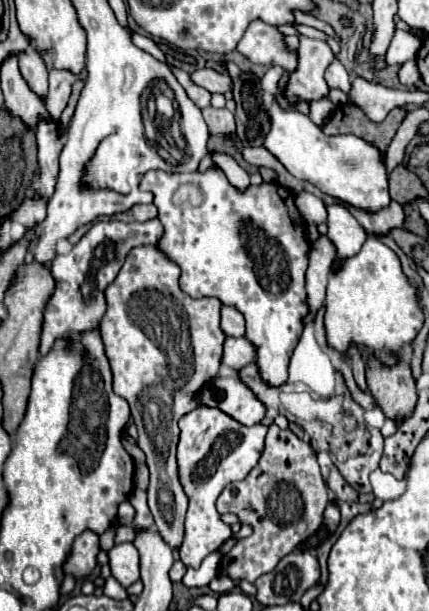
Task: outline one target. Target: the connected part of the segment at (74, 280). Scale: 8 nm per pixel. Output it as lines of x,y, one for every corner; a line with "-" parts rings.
159,219
145,223
123,223
123,221
97,221
81,241
67,255
59,255
51,263
51,273
57,283
45,307
45,321
41,333
41,355
45,355
53,339
71,337
79,339
81,331
95,329
105,313
105,287
117,277
127,253
143,243
157,243
163,237
163,225

